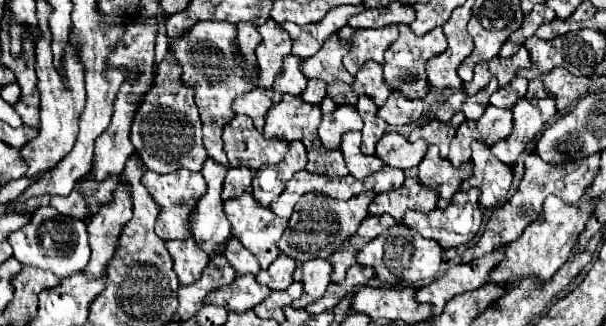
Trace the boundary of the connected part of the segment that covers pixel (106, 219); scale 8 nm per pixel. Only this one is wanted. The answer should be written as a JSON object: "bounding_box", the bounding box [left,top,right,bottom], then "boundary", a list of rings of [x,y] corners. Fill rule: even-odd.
{"bounding_box":[84,184,132,278],"boundary":[[[118,184],[116,196],[110,204],[102,206],[96,216],[92,216],[88,234],[90,234],[90,248],[92,256],[84,274],[88,278],[102,278],[106,274],[108,262],[116,254],[118,238],[132,218],[132,200],[128,196],[128,184]]]}

